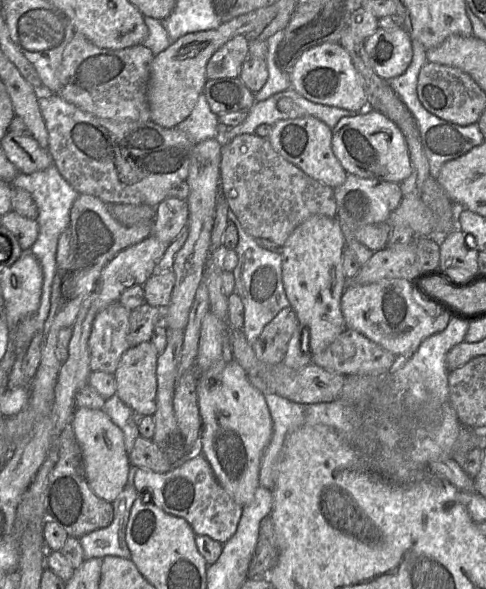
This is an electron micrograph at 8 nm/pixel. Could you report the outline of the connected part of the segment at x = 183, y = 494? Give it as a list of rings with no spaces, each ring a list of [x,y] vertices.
[[[196,451],[185,463],[164,473],[138,467],[134,486],[139,493],[148,493],[152,502],[166,513],[182,517],[196,535],[205,535],[221,544],[235,534],[243,507],[237,504],[218,483],[210,463]]]

